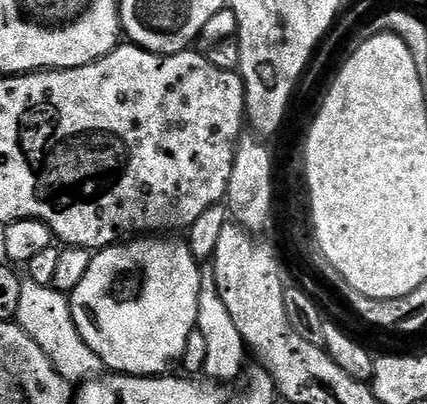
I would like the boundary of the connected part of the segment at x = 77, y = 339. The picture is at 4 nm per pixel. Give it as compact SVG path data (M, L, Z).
M24 283L16 323L23 330L27 330L27 334L38 337L41 343L46 346L61 344L61 353L56 353L53 356L53 365L57 367L59 374L76 378L80 372L97 374L102 371L101 359L85 345L85 341L82 340L81 334L73 321L73 314L69 309L68 295L62 294L50 285Z

